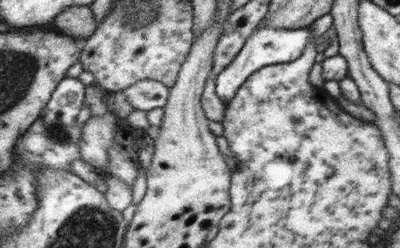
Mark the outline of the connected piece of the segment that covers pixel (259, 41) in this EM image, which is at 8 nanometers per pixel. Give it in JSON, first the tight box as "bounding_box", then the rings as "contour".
{"bounding_box":[214,27,314,102],"contour":[[[269,27],[257,28],[250,34],[250,37],[244,42],[237,55],[215,76],[214,92],[220,100],[230,102],[236,94],[236,88],[250,76],[252,72],[271,64],[282,64],[296,60],[302,52],[304,46],[314,43],[314,37],[306,36],[302,33],[292,32],[290,30],[275,30]]]}

